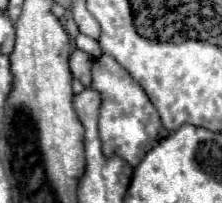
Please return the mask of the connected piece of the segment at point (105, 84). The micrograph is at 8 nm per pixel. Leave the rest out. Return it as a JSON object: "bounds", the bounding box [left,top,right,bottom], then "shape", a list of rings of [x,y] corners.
{"bounds":[92,54,168,168],"shape":[[[102,54],[92,64],[92,88],[102,94],[100,108],[100,140],[102,150],[110,154],[122,156],[132,168],[136,168],[154,144],[158,144],[164,136],[168,136],[166,128],[160,122],[160,116],[152,102],[148,100],[142,86],[108,54]]]}

